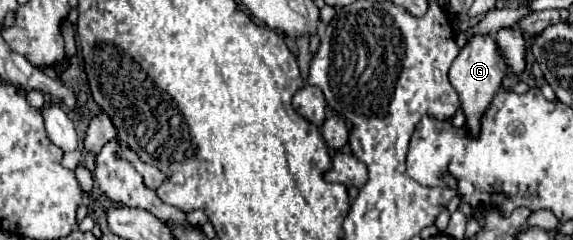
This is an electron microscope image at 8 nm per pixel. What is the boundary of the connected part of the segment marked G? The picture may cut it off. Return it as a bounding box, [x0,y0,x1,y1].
[450,35,506,135]

